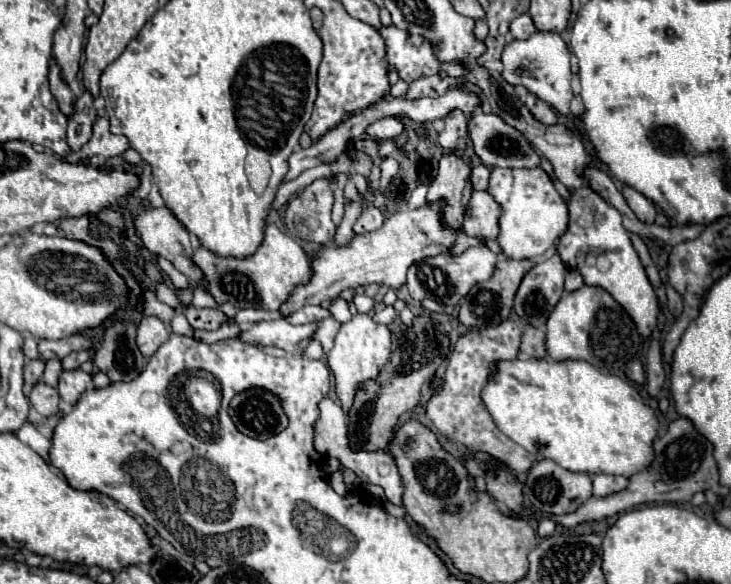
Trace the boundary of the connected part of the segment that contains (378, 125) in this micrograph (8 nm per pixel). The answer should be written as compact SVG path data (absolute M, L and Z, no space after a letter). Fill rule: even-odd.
M381 118L381 120L373 122L373 124L365 130L365 134L367 134L371 140L377 140L377 142L397 138L401 132L403 132L403 124L401 124L399 118Z

